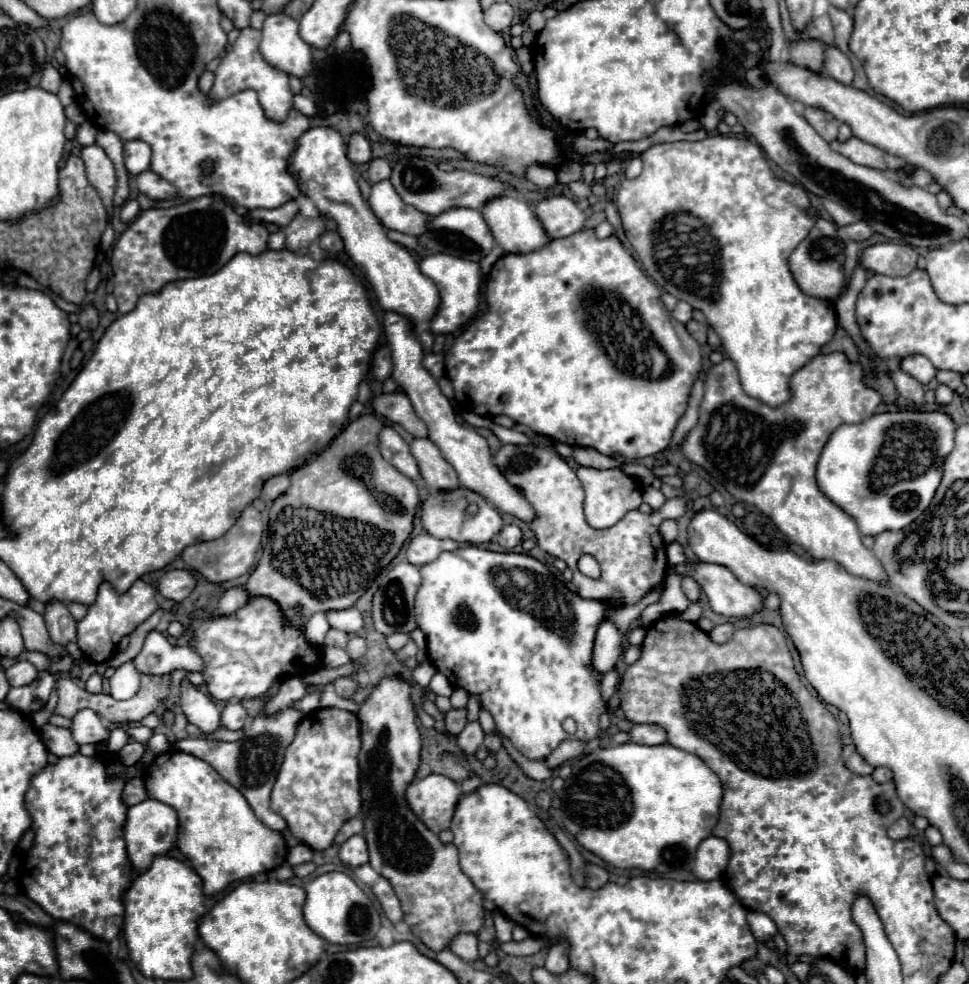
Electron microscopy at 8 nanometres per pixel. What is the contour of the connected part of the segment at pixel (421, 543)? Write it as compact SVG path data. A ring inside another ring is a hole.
M420 533L408 543L406 559L412 565L424 565L428 561L434 561L442 551L454 551L458 547L460 547L460 543L456 543L452 539L436 539L428 533Z

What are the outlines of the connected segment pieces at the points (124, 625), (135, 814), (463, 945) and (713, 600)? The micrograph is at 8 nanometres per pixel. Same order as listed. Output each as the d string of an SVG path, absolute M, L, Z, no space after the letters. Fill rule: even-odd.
M138 579L128 593L116 593L108 583L102 583L98 589L98 597L94 605L88 607L88 613L82 621L78 621L78 647L88 659L94 659L98 655L100 647L100 663L108 661L112 653L116 653L118 643L124 635L132 633L140 623L144 623L154 611L158 609L156 603L156 589L142 579Z
M146 799L138 805L132 805L128 809L128 817L124 825L124 841L132 865L140 871L148 869L148 865L156 855L164 855L168 849L174 847L176 831L178 831L178 815L170 805L164 805L156 799Z
M458 935L454 937L452 945L450 945L452 953L460 959L464 959L466 963L474 963L478 961L478 937L476 935Z
M696 559L696 561L684 561L684 563L676 565L676 571L680 575L690 575L702 587L702 591L706 593L712 609L716 613L724 615L724 617L746 617L746 615L752 615L752 613L756 613L756 611L762 609L762 597L760 597L760 593L756 589L740 583L736 579L736 575L728 567L724 567L724 565L706 563L706 561Z

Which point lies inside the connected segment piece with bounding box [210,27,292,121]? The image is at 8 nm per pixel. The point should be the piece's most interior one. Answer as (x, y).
(243, 67)

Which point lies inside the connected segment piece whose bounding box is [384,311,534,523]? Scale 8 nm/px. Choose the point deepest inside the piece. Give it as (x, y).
(464, 449)

